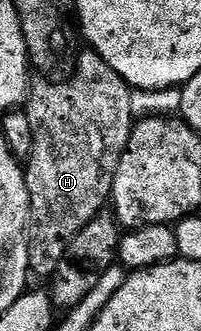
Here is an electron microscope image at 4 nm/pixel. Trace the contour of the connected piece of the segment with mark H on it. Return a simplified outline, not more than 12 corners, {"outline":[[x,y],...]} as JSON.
{"outline":[[101,55],[36,81],[31,274],[104,213],[133,129]]}

